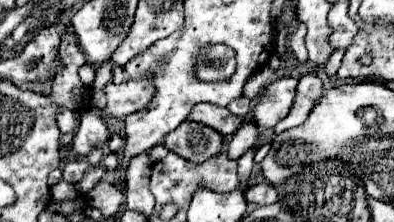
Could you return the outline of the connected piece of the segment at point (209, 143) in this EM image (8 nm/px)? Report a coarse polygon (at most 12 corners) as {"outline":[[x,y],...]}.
{"outline":[[184,121],[164,147],[192,163],[222,151],[218,131]]}

